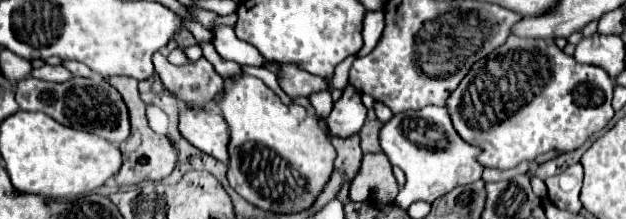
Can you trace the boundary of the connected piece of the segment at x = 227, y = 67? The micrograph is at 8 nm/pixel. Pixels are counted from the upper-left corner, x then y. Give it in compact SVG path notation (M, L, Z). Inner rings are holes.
M201 43L201 47L203 47L203 57L215 67L215 71L217 71L225 81L233 81L237 75L243 75L241 65L235 63L235 61L223 59L223 57L215 51L215 47L213 47L211 43Z

